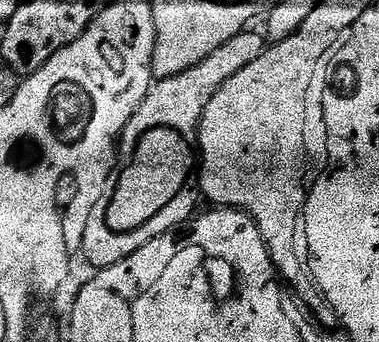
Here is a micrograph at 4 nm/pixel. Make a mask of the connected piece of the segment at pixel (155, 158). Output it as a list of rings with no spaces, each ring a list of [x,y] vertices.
[[[152,125],[137,141],[132,159],[127,160],[128,173],[121,183],[120,191],[117,191],[116,202],[109,206],[109,227],[124,232],[137,230],[146,221],[157,216],[174,197],[178,197],[178,189],[187,172],[188,162],[188,147],[184,147],[184,143],[180,143],[180,139],[172,135],[172,131]]]

